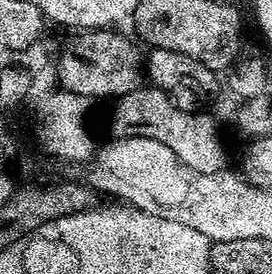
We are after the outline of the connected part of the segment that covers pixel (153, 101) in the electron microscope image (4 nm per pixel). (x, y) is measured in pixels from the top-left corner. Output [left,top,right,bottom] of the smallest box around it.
[112,87,225,173]

